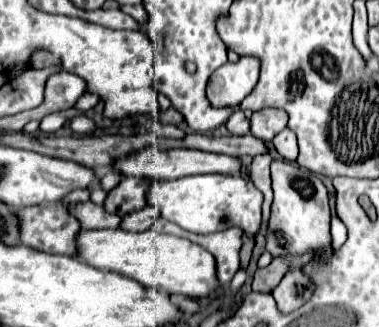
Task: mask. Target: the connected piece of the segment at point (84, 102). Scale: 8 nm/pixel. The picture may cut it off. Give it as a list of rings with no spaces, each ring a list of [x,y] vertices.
[[[85,92],[79,100],[77,100],[77,104],[75,104],[75,108],[79,108],[79,110],[89,110],[89,108],[93,108],[93,106],[97,106],[97,102],[99,102],[99,96],[97,94],[89,94],[89,92]]]

